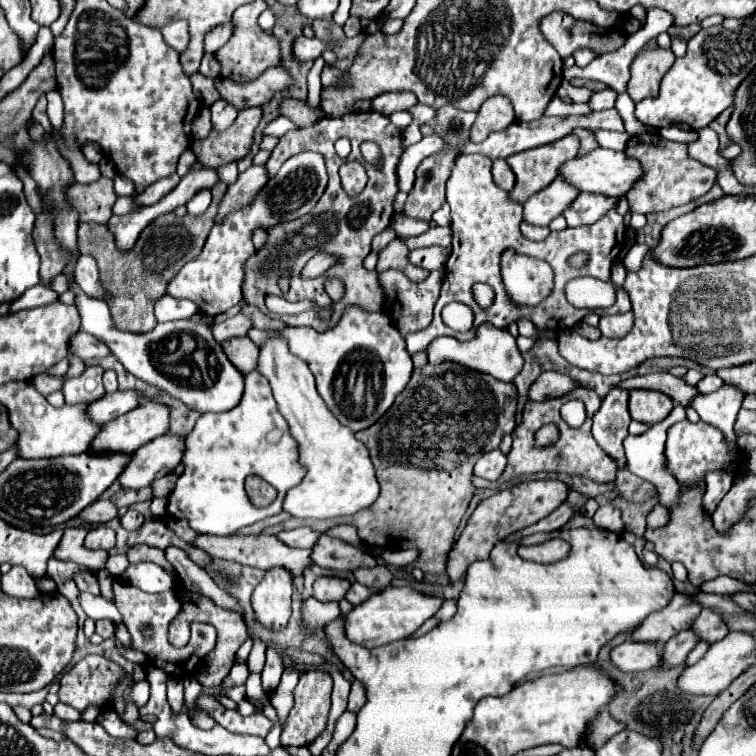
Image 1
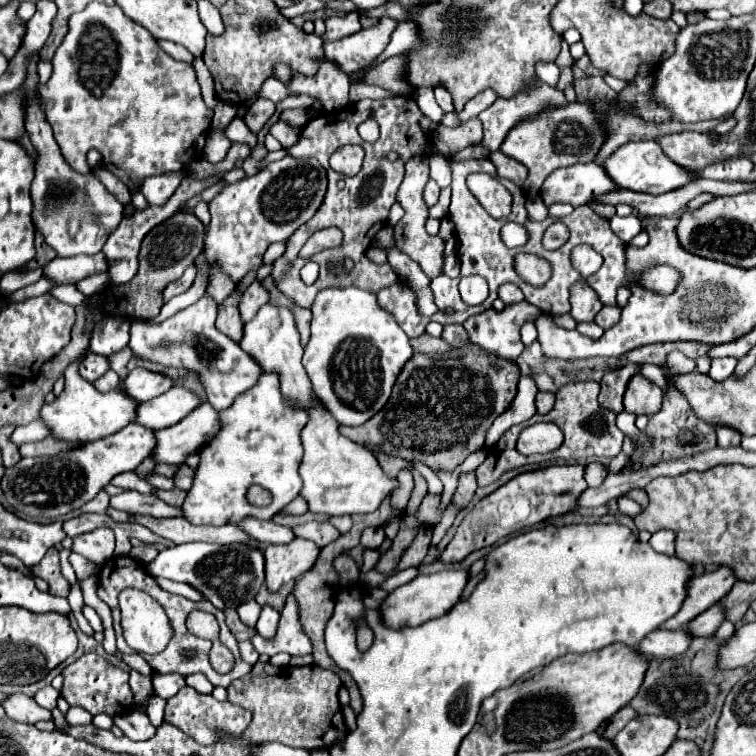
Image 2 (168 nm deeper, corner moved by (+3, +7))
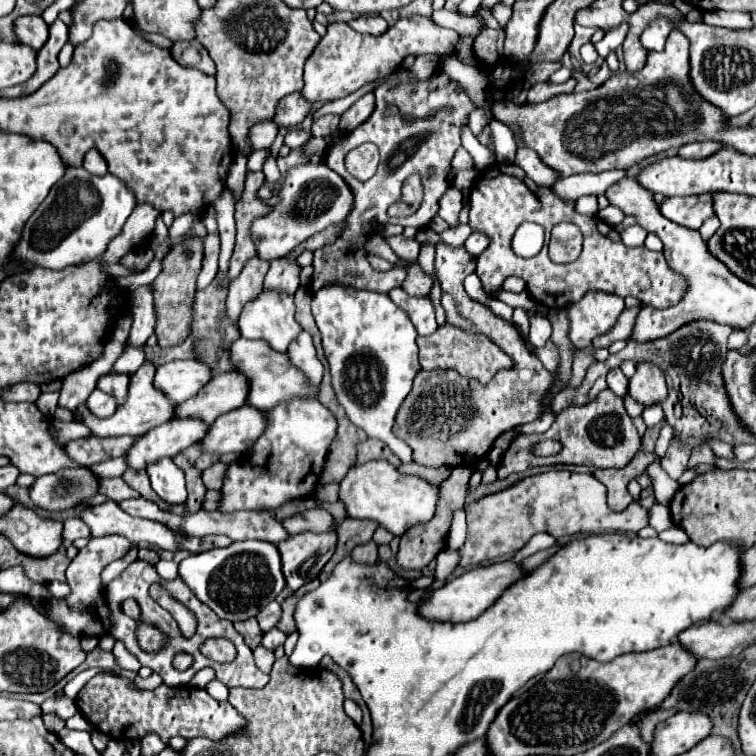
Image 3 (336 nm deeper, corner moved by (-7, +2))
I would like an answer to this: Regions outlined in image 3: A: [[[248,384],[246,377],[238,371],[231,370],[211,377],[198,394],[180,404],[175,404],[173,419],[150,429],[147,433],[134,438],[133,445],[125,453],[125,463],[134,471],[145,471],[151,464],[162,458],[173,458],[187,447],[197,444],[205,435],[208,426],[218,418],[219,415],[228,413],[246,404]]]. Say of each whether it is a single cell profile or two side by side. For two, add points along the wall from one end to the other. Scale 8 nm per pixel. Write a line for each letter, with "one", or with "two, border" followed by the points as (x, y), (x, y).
A: two, border (173, 418), (197, 417), (207, 426)

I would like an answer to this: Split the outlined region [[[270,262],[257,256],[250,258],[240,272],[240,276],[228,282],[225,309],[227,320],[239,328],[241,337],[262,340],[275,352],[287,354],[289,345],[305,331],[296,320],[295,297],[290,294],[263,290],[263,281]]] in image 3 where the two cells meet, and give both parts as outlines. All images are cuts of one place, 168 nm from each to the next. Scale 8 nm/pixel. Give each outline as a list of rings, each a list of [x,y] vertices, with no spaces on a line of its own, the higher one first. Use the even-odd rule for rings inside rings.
[[[257,256],[250,258],[240,272],[240,276],[228,282],[225,309],[227,320],[238,327],[242,311],[249,301],[256,299],[263,291],[263,281],[270,267],[270,262]]]
[[[263,290],[256,299],[249,301],[238,322],[241,337],[262,340],[275,352],[287,354],[289,345],[305,331],[296,320],[295,297],[290,294]]]

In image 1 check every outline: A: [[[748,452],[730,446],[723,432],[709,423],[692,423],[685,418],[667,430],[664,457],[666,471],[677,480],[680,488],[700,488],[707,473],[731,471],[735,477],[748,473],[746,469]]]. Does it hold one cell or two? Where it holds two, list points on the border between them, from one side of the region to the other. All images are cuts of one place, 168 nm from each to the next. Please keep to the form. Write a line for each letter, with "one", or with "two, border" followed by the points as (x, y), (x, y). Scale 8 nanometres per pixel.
A: one

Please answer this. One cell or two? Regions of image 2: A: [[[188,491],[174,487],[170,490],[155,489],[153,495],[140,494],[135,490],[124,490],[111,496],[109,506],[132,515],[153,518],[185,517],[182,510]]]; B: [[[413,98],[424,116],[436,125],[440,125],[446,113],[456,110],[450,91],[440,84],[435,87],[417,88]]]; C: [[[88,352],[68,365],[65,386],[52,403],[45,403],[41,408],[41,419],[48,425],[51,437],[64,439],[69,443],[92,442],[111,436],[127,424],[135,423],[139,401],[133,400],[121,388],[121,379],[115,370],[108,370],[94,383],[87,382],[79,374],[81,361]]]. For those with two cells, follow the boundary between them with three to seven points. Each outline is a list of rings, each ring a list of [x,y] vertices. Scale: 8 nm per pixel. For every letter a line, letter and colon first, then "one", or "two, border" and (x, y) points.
A: two, border (154, 494), (171, 505), (181, 507)
B: two, border (434, 87), (433, 94), (436, 103), (445, 113)
C: two, border (93, 383), (99, 391), (103, 392), (119, 386)

